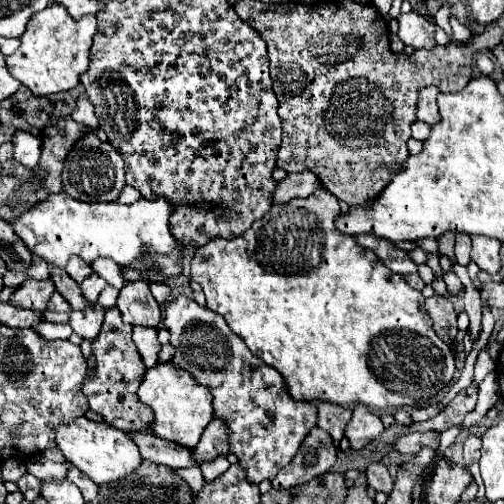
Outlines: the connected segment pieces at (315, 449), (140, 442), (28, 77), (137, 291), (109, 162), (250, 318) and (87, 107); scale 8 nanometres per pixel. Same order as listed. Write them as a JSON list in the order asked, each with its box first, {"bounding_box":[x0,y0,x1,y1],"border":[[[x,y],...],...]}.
[{"bounding_box":[272,427,338,489],"border":[[[314,427],[302,441],[294,461],[290,461],[290,465],[272,479],[274,489],[290,489],[330,471],[336,463],[336,455],[338,451],[332,443],[332,437],[324,429]]]},{"bounding_box":[128,431,196,469],"border":[[[152,431],[128,433],[128,435],[138,445],[144,459],[150,459],[150,461],[162,463],[162,465],[170,465],[174,469],[190,467],[196,463],[192,449],[178,445],[178,443],[170,443],[170,441],[154,435]]]},{"bounding_box":[6,3,96,97],"border":[[[52,3],[42,13],[34,13],[26,33],[20,37],[22,45],[6,57],[6,65],[12,77],[38,97],[46,97],[60,91],[70,91],[80,83],[80,75],[88,69],[92,35],[96,33],[96,17],[86,15],[82,19],[72,19],[66,7]]]},{"bounding_box":[118,281,162,327],"border":[[[146,281],[126,283],[118,295],[118,309],[122,313],[122,321],[128,325],[158,327],[162,321],[160,305],[154,301]]]},{"bounding_box":[62,133,124,201],"border":[[[86,133],[70,149],[64,171],[62,171],[62,191],[72,199],[80,201],[116,201],[124,187],[124,161],[120,153],[108,143],[100,141],[96,133]]]},{"bounding_box":[192,187,454,411],"border":[[[324,187],[306,199],[272,205],[270,213],[254,221],[244,235],[196,247],[192,279],[200,283],[208,309],[222,315],[248,349],[284,377],[288,395],[294,399],[362,403],[372,411],[402,409],[432,399],[454,379],[452,347],[436,335],[420,303],[424,295],[390,271],[370,249],[358,245],[352,235],[340,233],[334,225],[336,217],[340,217],[338,199]]]},{"bounding_box":[72,97,100,131],"border":[[[80,97],[80,99],[76,101],[76,109],[74,109],[74,113],[72,113],[72,119],[78,121],[80,125],[86,125],[86,127],[94,129],[94,131],[100,127],[100,125],[98,125],[98,119],[96,119],[96,115],[94,115],[94,107],[92,107],[92,103],[90,103],[88,97]]]}]

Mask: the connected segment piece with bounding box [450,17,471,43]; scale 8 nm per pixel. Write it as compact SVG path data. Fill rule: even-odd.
M450 17L450 25L452 25L452 31L454 31L454 37L462 43L466 43L471 38L470 29L466 25L462 25L460 21L456 21L456 17Z

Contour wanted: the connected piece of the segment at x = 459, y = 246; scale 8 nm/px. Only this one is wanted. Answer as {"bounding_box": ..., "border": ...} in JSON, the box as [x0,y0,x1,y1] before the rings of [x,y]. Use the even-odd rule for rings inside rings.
{"bounding_box":[454,233,470,265],"border":[[[458,233],[456,235],[456,247],[454,247],[454,253],[456,253],[456,261],[460,265],[468,265],[470,263],[470,237],[466,237],[466,233]]]}

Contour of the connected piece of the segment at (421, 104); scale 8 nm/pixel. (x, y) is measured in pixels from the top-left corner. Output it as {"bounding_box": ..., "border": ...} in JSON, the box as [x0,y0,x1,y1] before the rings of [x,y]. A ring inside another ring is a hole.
{"bounding_box":[418,87,440,125],"border":[[[424,87],[418,93],[418,119],[428,123],[428,125],[436,125],[440,123],[440,113],[438,113],[438,105],[436,105],[436,97],[440,95],[438,87]]]}

